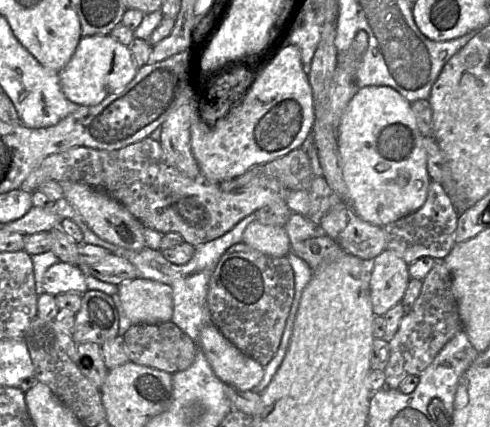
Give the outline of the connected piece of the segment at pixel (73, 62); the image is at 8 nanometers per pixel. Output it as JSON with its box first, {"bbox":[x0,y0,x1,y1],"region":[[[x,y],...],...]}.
{"bbox":[59,34,138,106],"region":[[[110,34],[83,36],[72,58],[59,72],[59,80],[68,100],[78,106],[95,106],[129,84],[138,69],[128,46]]]}

